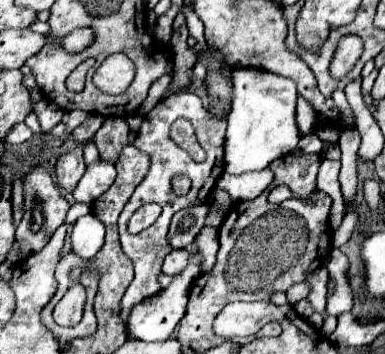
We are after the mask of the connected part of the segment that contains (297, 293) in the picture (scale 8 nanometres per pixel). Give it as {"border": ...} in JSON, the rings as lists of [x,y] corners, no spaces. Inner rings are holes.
{"border":[[[309,282],[295,284],[295,286],[291,286],[291,290],[287,290],[287,298],[289,298],[291,302],[299,302],[299,300],[307,298],[309,294],[311,294],[311,286],[309,286]]]}

